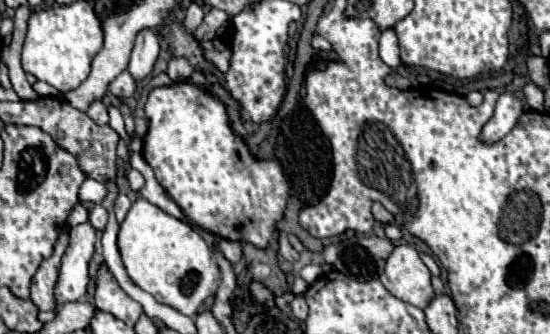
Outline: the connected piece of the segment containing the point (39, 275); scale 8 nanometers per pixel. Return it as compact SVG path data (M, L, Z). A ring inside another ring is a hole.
M62 231L58 235L58 241L54 245L54 253L42 261L42 265L38 267L32 285L30 285L30 299L34 301L34 305L40 311L50 311L56 307L54 301L54 283L58 279L58 267L60 267L60 259L66 251L66 243L68 243L68 233Z

